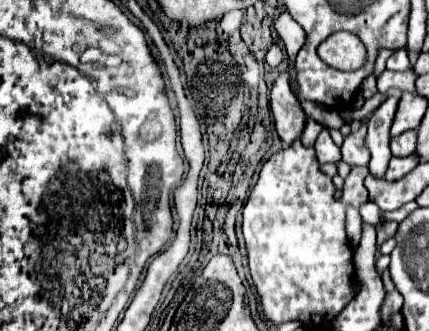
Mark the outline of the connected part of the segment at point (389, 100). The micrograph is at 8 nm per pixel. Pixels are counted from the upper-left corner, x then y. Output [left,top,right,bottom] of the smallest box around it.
[364,95,398,177]

